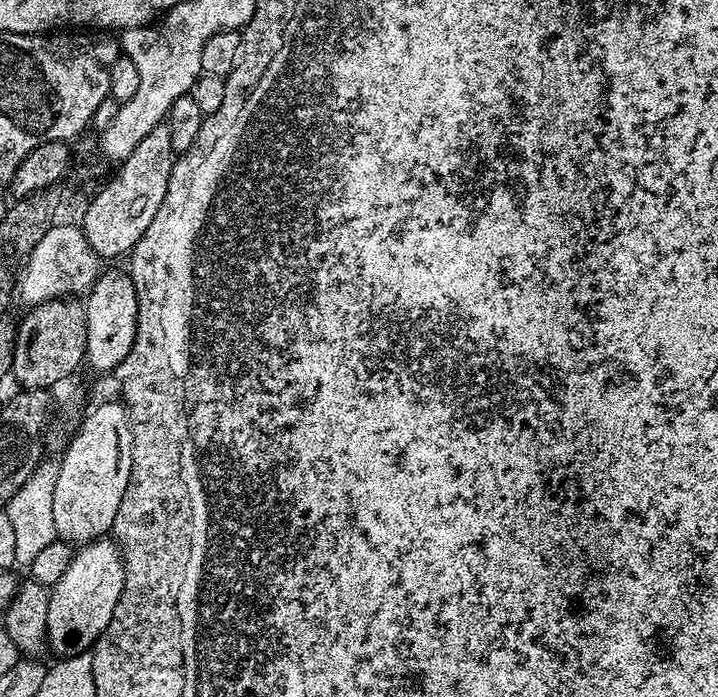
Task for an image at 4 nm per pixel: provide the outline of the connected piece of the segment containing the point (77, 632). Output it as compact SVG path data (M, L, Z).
M101 538L83 545L73 555L66 574L62 574L62 578L57 584L51 585L50 614L46 614L46 626L48 627L47 647L60 652L56 654L61 657L89 651L95 645L97 638L106 630L106 626L114 614L114 606L118 606L123 589L124 562L120 555L120 546L115 539Z

